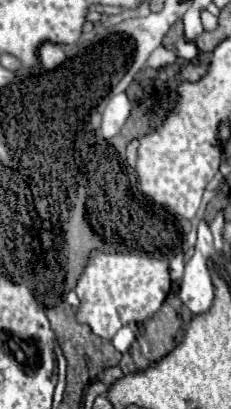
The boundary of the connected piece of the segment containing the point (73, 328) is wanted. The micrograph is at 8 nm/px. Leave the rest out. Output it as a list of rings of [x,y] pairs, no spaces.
[[[62,301],[60,305],[56,305],[56,307],[52,307],[52,309],[46,309],[46,315],[48,315],[48,319],[50,319],[52,331],[54,331],[56,339],[58,339],[58,343],[60,343],[62,353],[64,353],[66,363],[68,363],[66,391],[84,391],[84,389],[88,387],[88,383],[90,383],[102,369],[118,365],[122,353],[120,353],[108,339],[102,339],[102,337],[94,335],[88,325],[78,323],[72,305],[68,305],[66,301]]]

